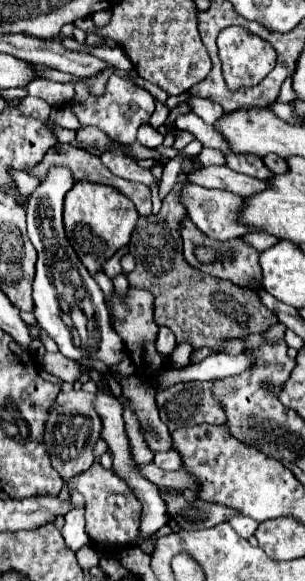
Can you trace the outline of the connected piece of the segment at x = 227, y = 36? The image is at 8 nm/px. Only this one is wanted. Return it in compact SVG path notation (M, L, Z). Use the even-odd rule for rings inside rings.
M243 27L223 29L217 37L217 47L219 47L221 67L223 67L223 77L225 77L229 91L259 85L271 73L271 69L277 63L277 51L273 49L273 45L269 45L265 39L253 35L251 31L243 29Z

